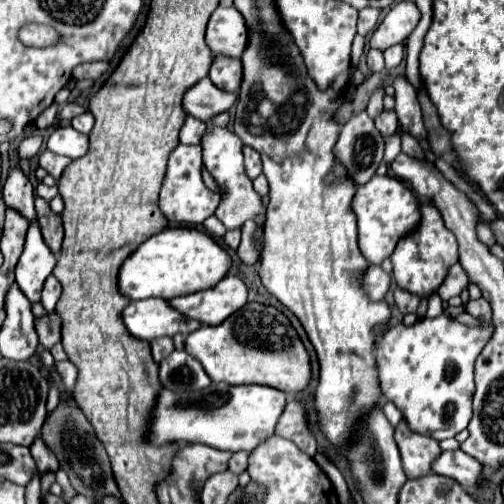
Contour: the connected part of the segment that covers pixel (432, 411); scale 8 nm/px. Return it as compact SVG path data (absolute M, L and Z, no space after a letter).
M446 315L434 319L422 317L414 325L406 327L404 323L392 327L376 349L378 373L382 395L402 411L410 429L422 435L428 435L436 441L454 437L464 431L472 419L472 395L474 395L474 361L482 353L484 345L492 337L492 323L480 323L476 327L464 325Z

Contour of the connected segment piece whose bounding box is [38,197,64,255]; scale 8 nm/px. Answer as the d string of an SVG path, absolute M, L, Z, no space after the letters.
M38 197L38 219L40 219L42 237L50 245L52 253L56 255L60 251L60 247L62 247L62 237L64 237L62 217L56 215L56 213L52 213L50 207L48 207L48 203Z

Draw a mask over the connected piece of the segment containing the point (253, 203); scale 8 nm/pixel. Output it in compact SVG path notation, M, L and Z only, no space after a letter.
M212 121L206 123L206 131L202 135L202 151L204 151L204 165L214 175L214 179L226 189L226 195L222 197L222 203L216 209L216 217L224 223L228 231L242 229L246 219L252 219L256 227L264 229L264 217L266 207L262 203L262 197L252 189L252 181L244 173L244 159L242 159L242 141L236 137L234 131L228 127L218 127Z

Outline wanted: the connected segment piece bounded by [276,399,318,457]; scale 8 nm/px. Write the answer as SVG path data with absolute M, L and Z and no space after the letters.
M292 399L286 405L286 409L284 409L284 413L276 425L276 435L294 441L310 457L314 457L318 452L316 439L314 439L312 431L308 429L306 409L296 399Z

